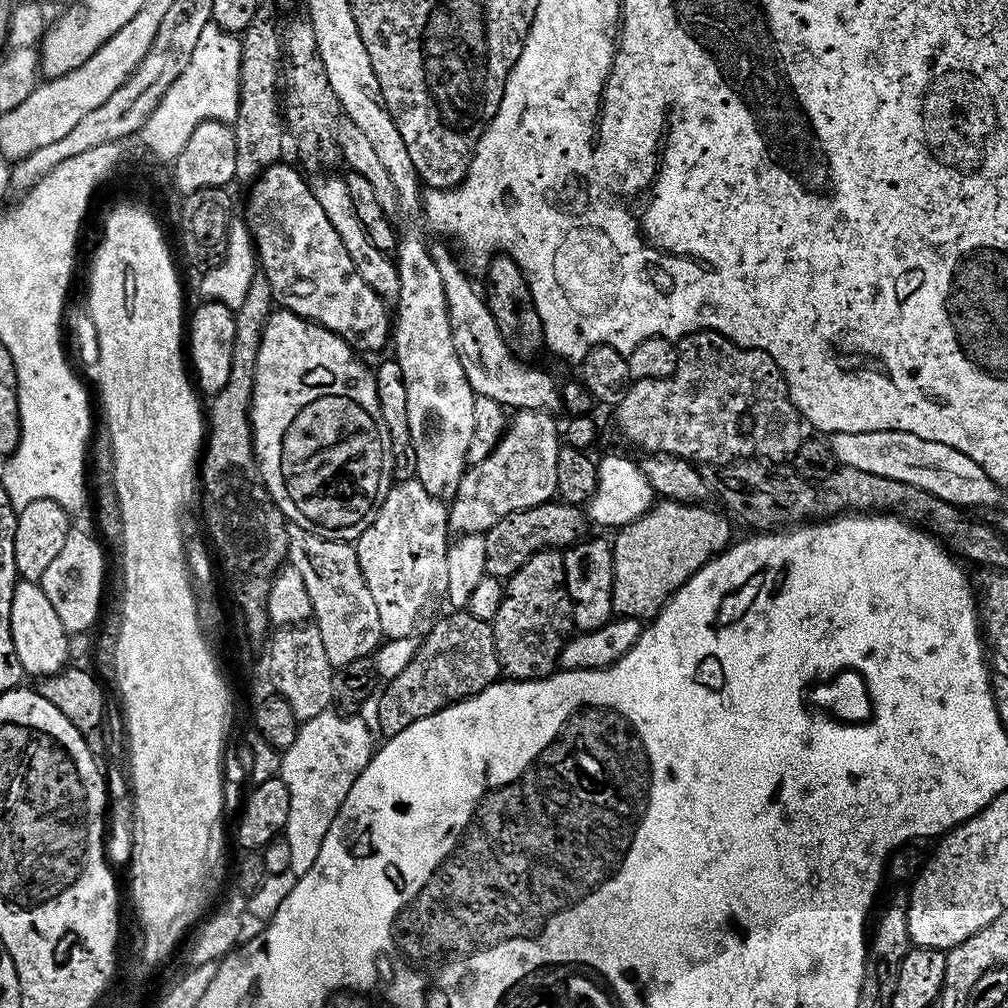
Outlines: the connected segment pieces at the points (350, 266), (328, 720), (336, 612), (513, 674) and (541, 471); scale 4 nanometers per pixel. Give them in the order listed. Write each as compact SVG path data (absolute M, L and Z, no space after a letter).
M281 162L269 168L251 185L252 197L248 200L246 217L258 253L259 267L263 276L270 278L270 286L276 292L277 305L285 312L292 312L311 324L330 330L335 336L341 336L357 353L382 351L387 344L389 347L394 336L394 316L388 313L389 305L359 274L342 238L326 216L326 210L322 210L321 203L315 198L305 173L299 167L287 168L286 165Z
M329 710L318 714L318 718L313 720L303 721L300 725L300 734L298 736L298 742L294 742L294 746L290 746L284 753L280 762L280 775L279 779L286 782L286 790L290 790L290 818L288 819L288 826L286 829L286 839L291 847L291 861L293 862L293 868L291 872L296 877L305 876L310 874L310 870L314 870L314 866L318 862L318 854L322 854L322 846L326 842L326 838L330 834L330 830L334 826L334 822L338 818L338 814L343 810L344 804L350 798L350 790L354 790L354 782L358 782L358 778L365 770L370 766L374 755L374 747L372 748L372 732L368 729L368 724L364 720L356 720L360 718L353 718L348 714L341 714L336 710Z
M295 526L288 529L288 543L288 560L291 567L302 574L306 590L310 590L314 626L322 634L326 655L333 668L339 670L369 659L380 647L385 634L374 594L370 594L370 586L366 586L355 547L348 542L327 540Z
M540 552L507 581L504 600L492 624L503 675L512 682L547 680L560 668L560 655L574 636L565 553Z
M520 412L517 415L517 420L511 421L510 427L504 435L503 440L494 450L490 458L481 464L469 467L468 472L464 475L462 480L462 486L455 500L451 501L450 511L448 514L448 527L457 537L462 536L482 536L489 532L494 526L498 526L498 522L502 522L506 518L510 518L510 514L518 514L519 512L525 512L531 508L537 508L543 504L553 503L558 496L558 458L560 457L560 450L562 447L562 428L556 425L556 416L546 412Z

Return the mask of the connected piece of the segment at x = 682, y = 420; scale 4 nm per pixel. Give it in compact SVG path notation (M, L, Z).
M696 332L692 336L685 336L679 345L680 361L678 370L670 378L665 380L637 380L633 383L632 389L626 394L626 398L615 409L616 424L620 427L620 432L632 444L637 444L640 448L645 448L645 453L659 454L661 456L677 456L683 460L690 460L697 465L712 464L708 466L727 466L729 464L739 464L741 460L767 460L769 462L788 462L795 457L796 452L804 445L806 439L805 421L796 408L796 403L792 400L792 395L788 389L788 383L784 377L784 371L762 350L753 348L739 348L732 340L727 340L725 336L718 332Z

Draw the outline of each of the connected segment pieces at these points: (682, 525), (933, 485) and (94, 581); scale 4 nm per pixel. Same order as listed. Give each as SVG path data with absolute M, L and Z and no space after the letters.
M660 502L642 518L619 529L617 536L620 537L614 540L614 606L623 619L641 622L655 620L672 597L682 590L682 586L690 582L690 578L728 551L734 540L733 521L723 511L715 512L708 507Z
M871 431L869 434L831 435L830 443L832 449L834 450L836 461L841 467L861 470L865 471L866 474L875 474L880 478L891 478L896 482L905 482L905 484L907 485L917 486L919 489L926 490L927 493L934 494L940 501L950 502L952 505L962 510L978 510L976 508L980 506L984 508L994 508L1000 505L1004 500L1004 496L1006 496L1005 491L1001 487L999 487L995 480L993 480L988 474L986 474L986 472L982 469L982 466L974 462L972 458L967 458L966 454L962 454L961 451L954 450L953 447L946 446L945 443L926 442L924 438L918 438L917 435L906 434L905 432L900 431Z
M80 530L73 531L62 554L54 560L50 570L46 570L42 587L46 598L50 598L50 606L58 610L58 618L62 618L62 626L69 634L91 633L91 628L100 620L100 607L104 604L104 552L99 542Z

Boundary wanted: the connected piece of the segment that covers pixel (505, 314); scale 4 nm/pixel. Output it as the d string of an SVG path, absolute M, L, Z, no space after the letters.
M500 254L487 265L488 292L486 299L488 308L494 314L494 322L498 322L498 330L506 342L506 346L517 358L525 362L532 362L540 351L545 351L544 323L536 300L532 297L530 282L518 266L518 262L511 260L507 254Z

